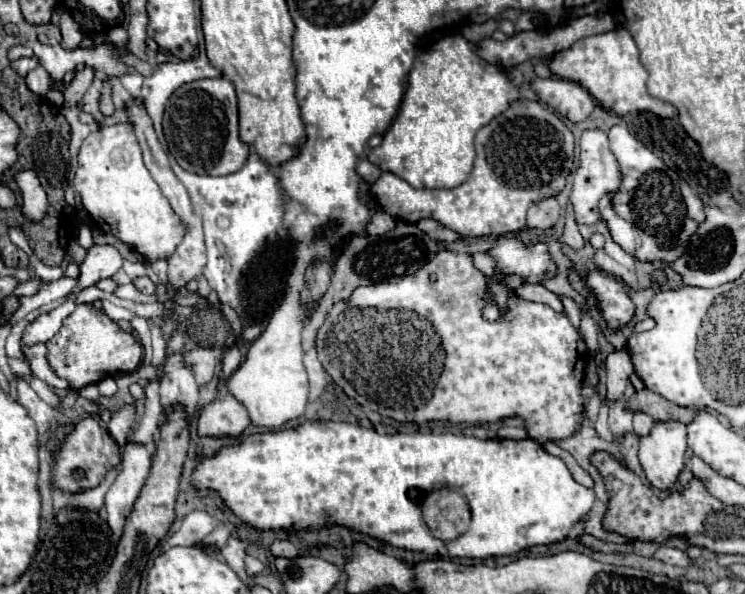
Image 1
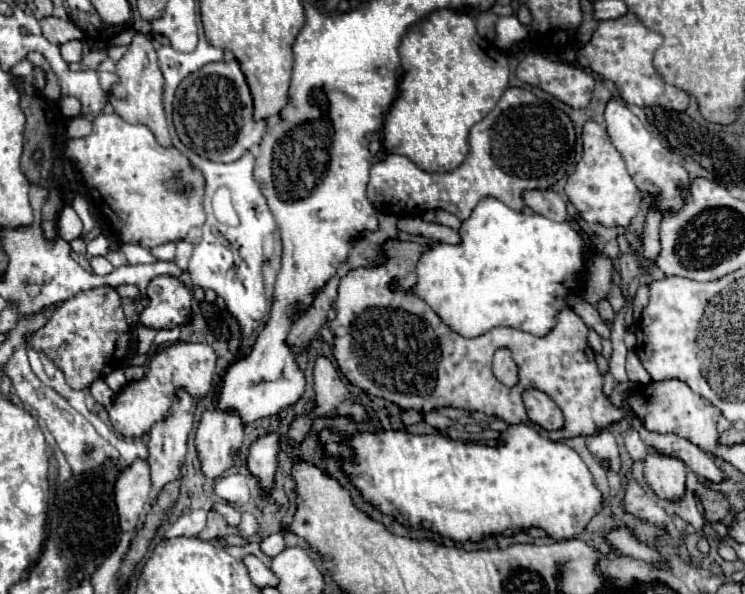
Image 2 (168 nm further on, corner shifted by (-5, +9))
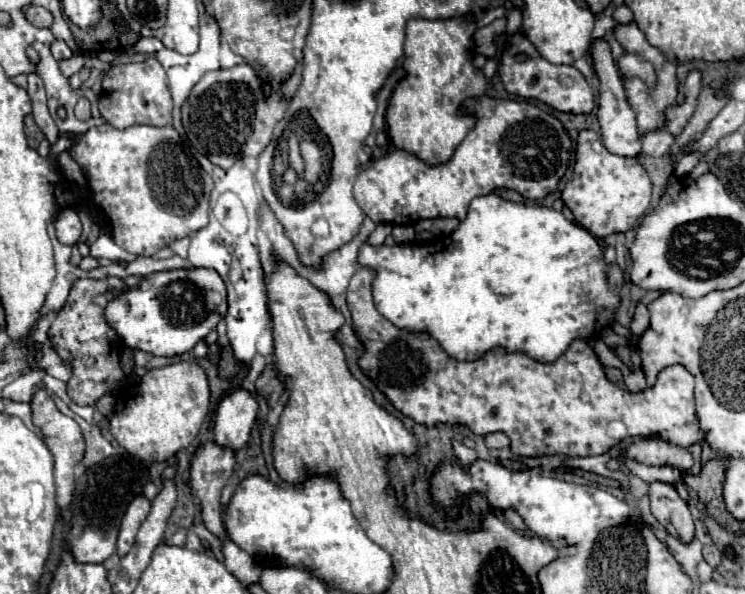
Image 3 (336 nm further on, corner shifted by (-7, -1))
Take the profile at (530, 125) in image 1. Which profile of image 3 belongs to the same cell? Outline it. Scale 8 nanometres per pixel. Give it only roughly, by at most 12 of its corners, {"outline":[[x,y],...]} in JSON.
{"outline":[[465,102],[447,164],[393,150],[357,176],[375,224],[463,222],[497,188],[543,200],[573,144],[527,102]]}

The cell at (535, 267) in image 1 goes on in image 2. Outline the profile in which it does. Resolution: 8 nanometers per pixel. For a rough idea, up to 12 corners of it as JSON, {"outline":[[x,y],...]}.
{"outline":[[485,196],[413,294],[453,332],[545,336],[583,292],[571,222]]}

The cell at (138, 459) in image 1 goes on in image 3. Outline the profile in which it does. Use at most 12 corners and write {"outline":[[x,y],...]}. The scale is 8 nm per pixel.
{"outline":[[143,494],[135,496],[123,516],[119,556],[135,544],[137,530],[151,510]]}

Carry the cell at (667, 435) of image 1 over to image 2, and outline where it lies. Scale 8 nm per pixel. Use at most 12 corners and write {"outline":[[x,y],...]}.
{"outline":[[649,452],[645,480],[663,500],[685,494],[681,460]]}

